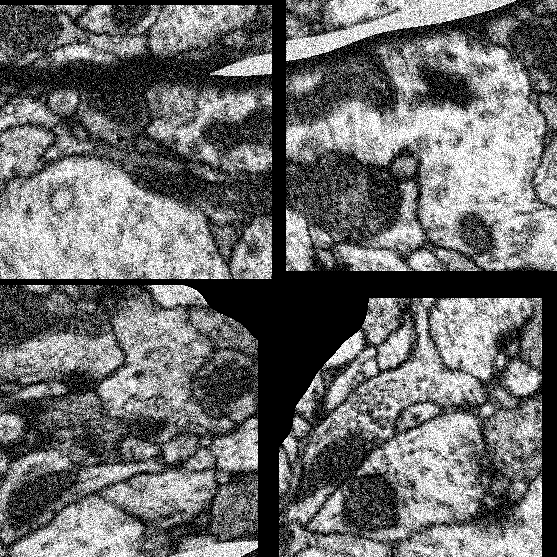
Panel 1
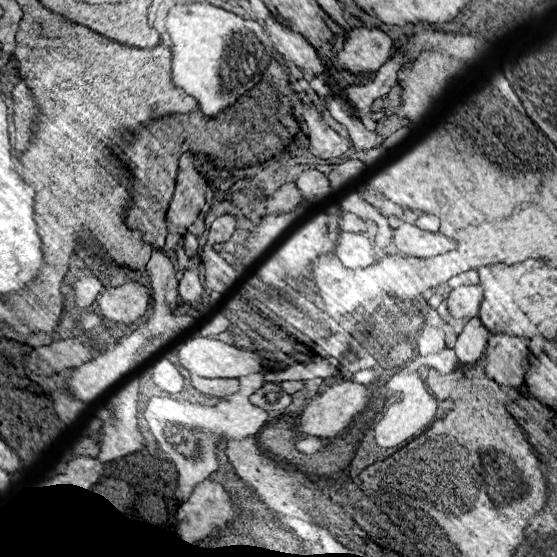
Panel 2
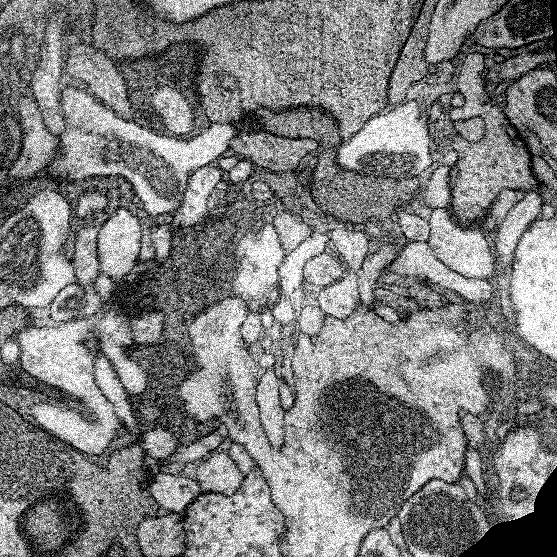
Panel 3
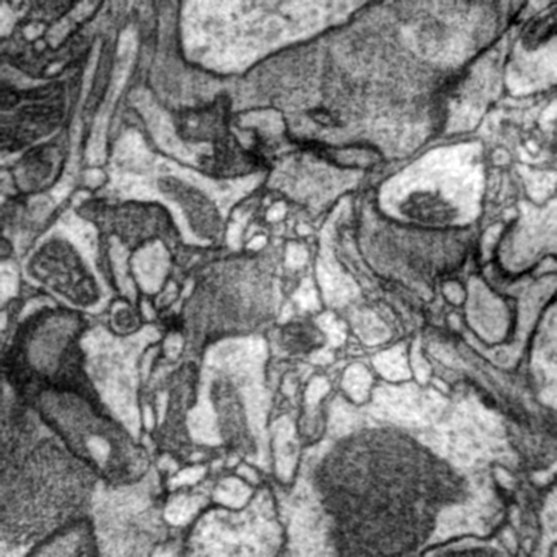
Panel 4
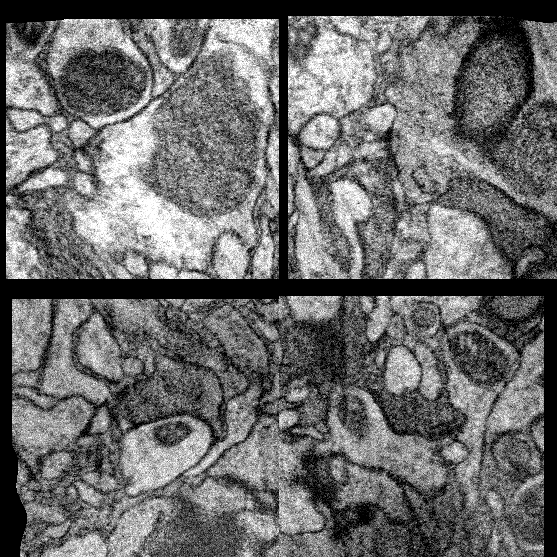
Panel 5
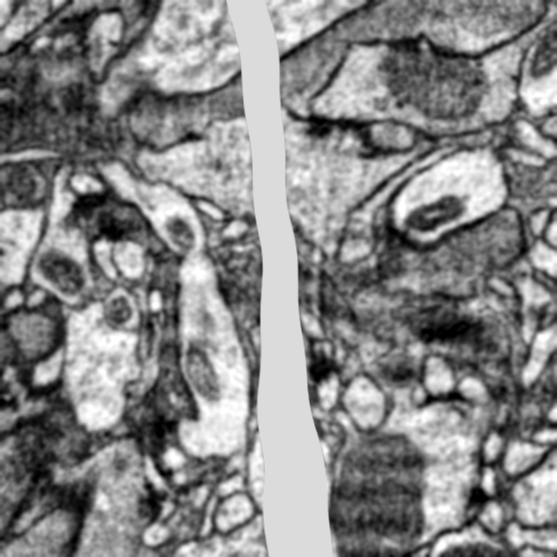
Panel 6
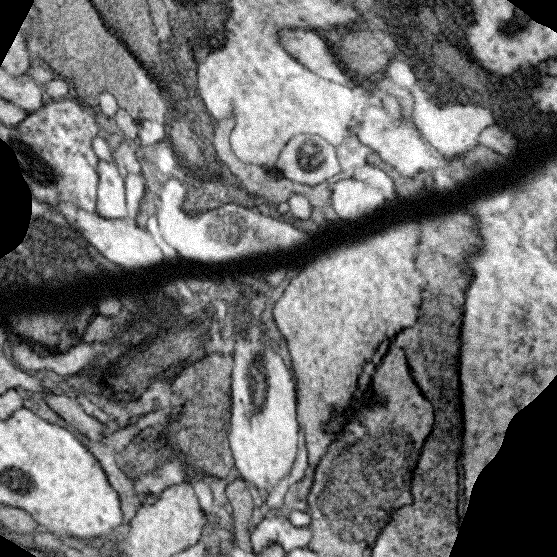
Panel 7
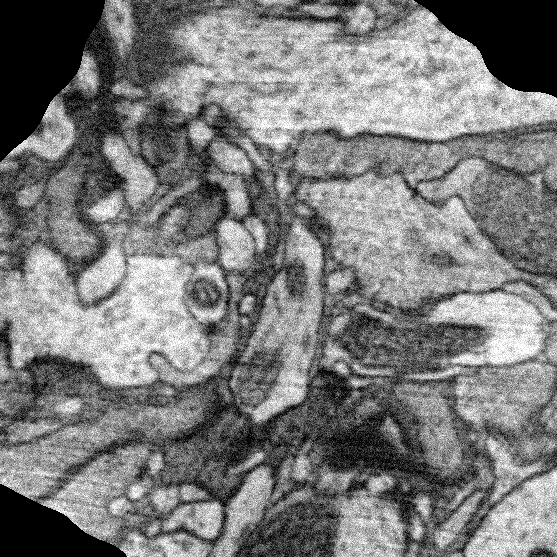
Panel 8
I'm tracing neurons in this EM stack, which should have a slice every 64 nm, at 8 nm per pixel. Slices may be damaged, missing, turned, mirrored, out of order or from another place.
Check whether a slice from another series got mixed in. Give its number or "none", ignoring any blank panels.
1

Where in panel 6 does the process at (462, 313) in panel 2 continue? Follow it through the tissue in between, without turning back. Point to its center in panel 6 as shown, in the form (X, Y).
(235, 510)

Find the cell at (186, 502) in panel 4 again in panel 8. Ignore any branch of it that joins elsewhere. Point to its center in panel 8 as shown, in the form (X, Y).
(119, 506)

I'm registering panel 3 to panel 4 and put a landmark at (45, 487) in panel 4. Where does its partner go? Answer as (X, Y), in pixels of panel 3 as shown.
(21, 454)

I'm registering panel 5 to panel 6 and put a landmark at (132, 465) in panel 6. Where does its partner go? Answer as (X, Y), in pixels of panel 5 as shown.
(408, 175)

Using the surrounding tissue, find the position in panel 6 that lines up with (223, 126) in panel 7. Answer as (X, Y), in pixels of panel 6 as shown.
(129, 395)

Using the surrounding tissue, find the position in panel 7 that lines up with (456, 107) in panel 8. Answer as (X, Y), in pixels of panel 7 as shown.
(490, 385)

